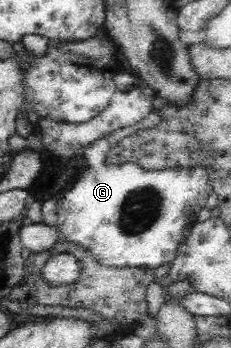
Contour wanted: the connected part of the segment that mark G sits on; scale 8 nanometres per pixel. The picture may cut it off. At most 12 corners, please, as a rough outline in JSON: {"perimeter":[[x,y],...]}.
{"perimeter":[[117,128],[80,153],[57,203],[63,239],[105,266],[169,264],[214,192],[203,167],[107,162]]}

